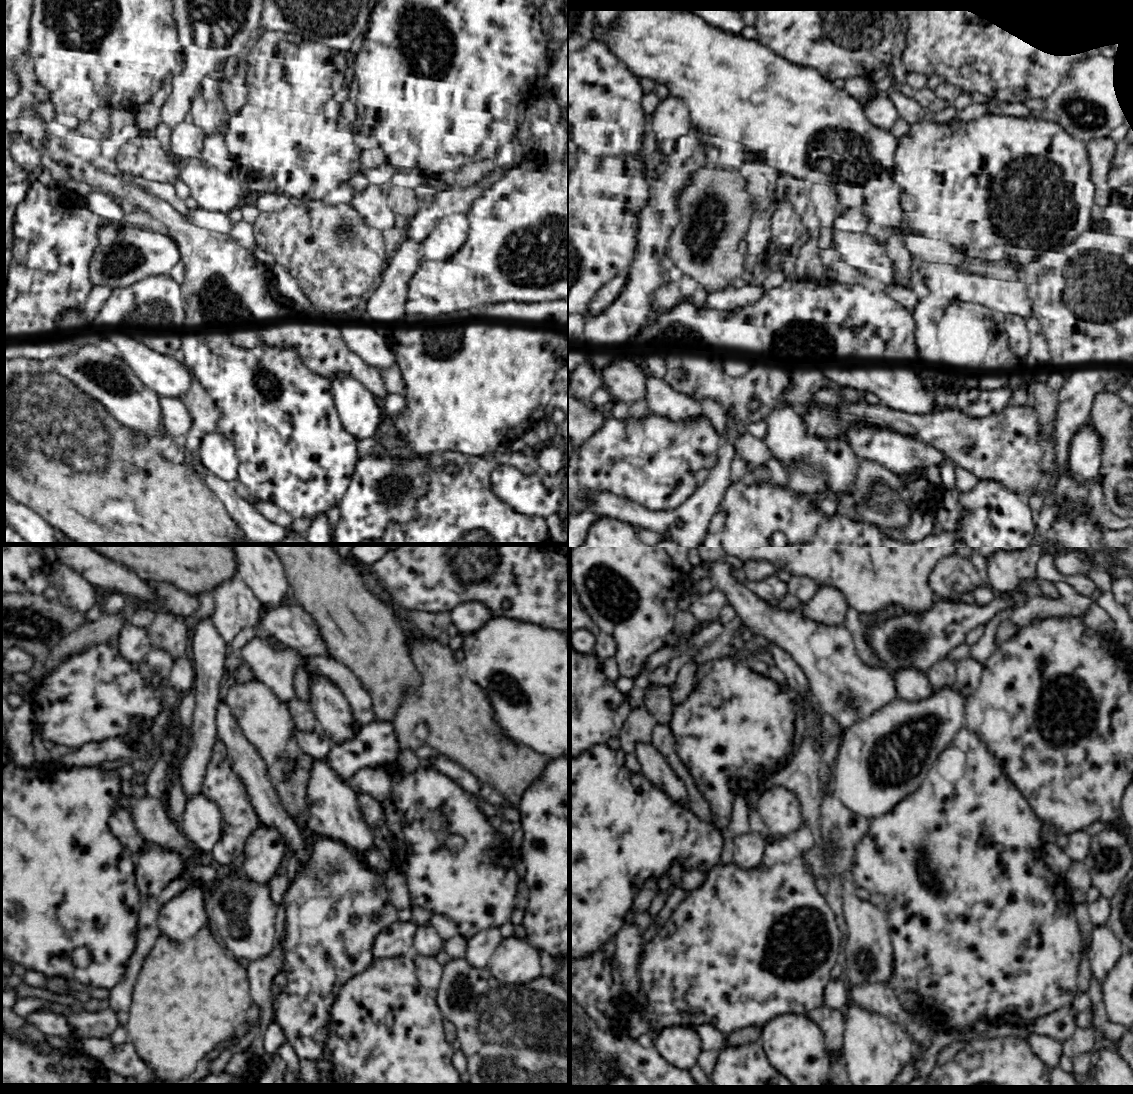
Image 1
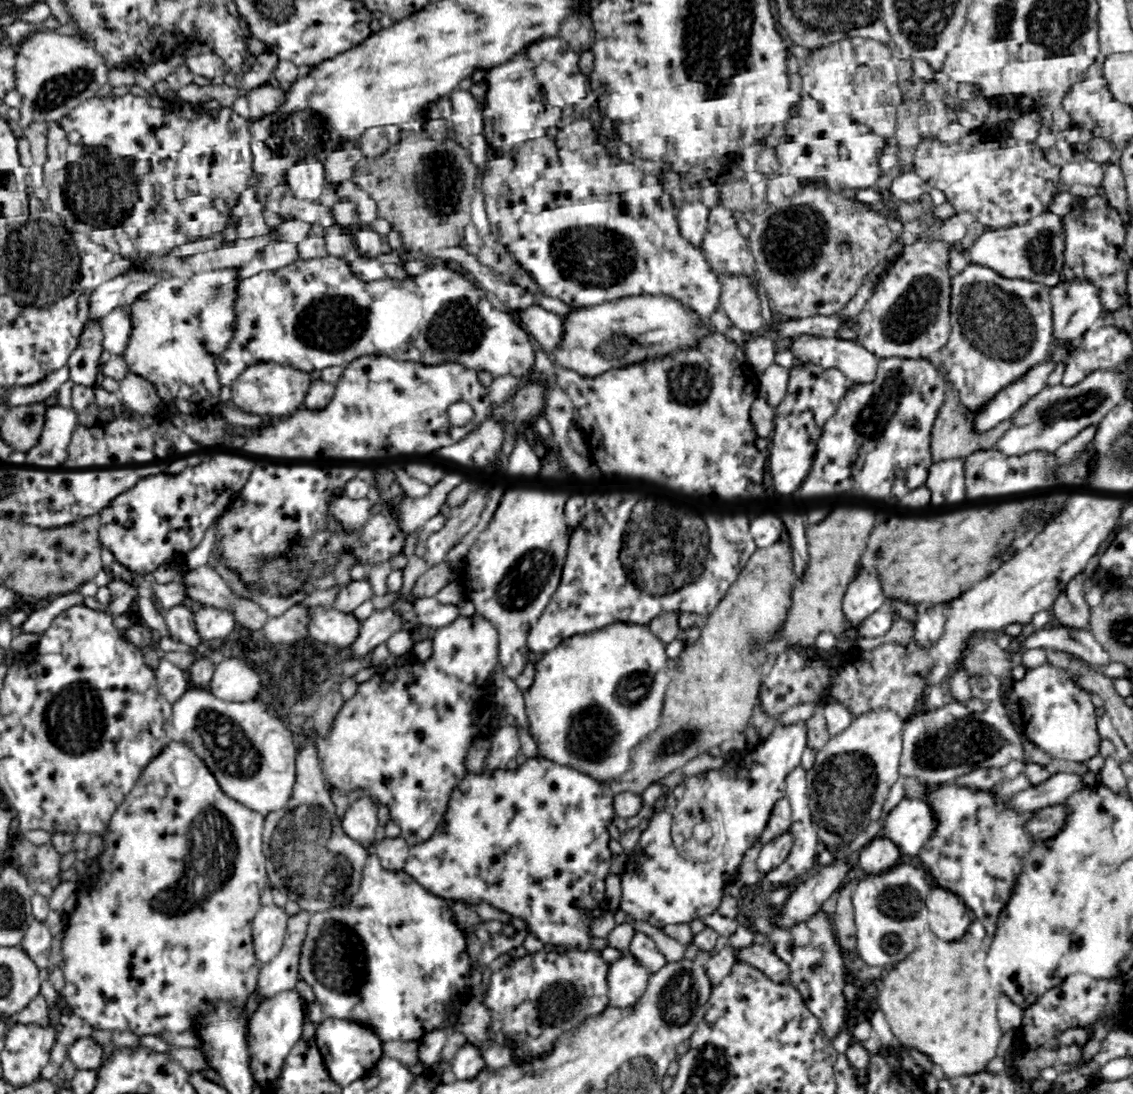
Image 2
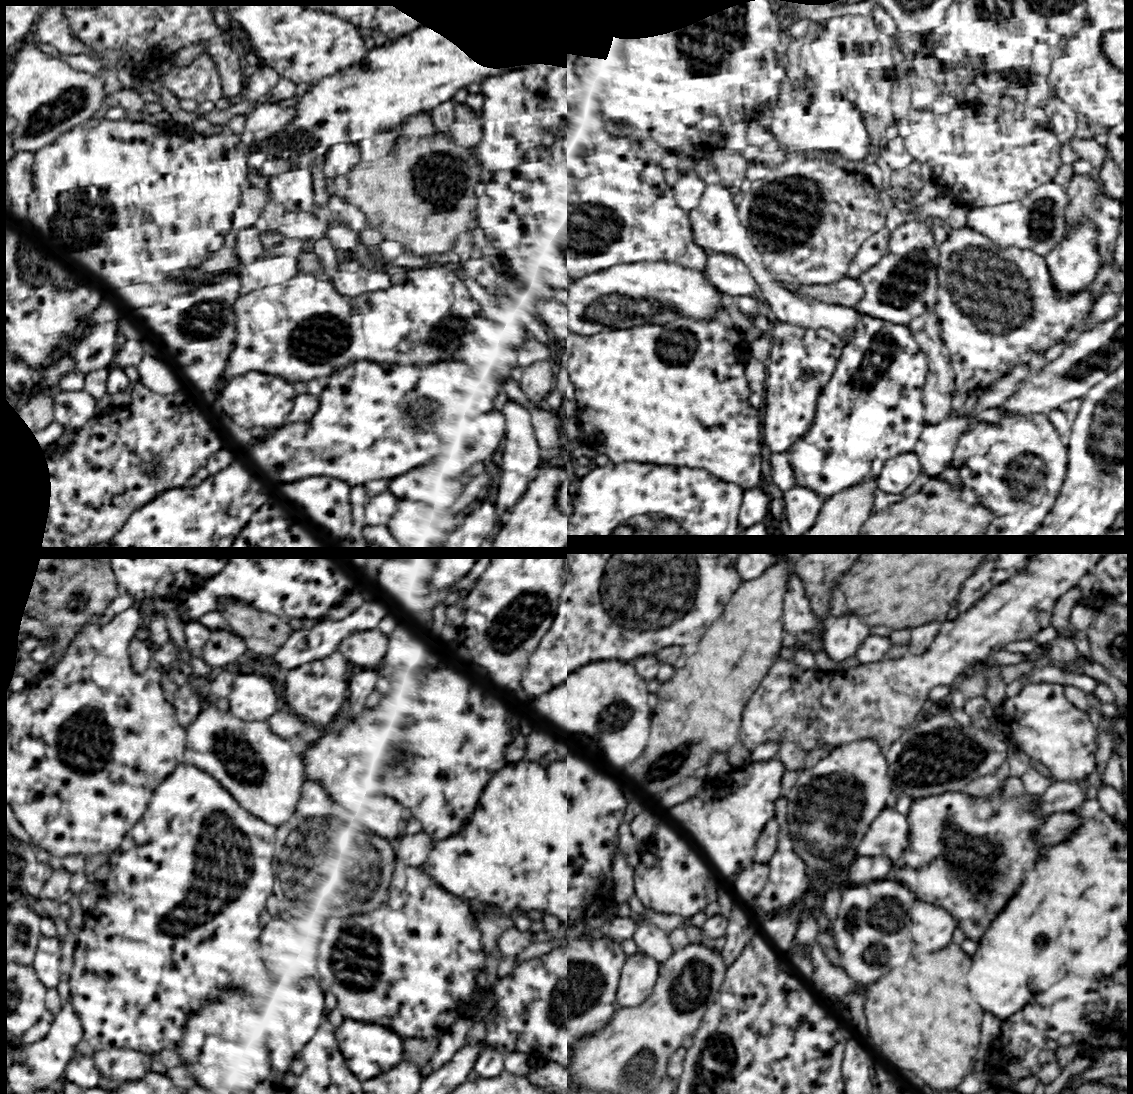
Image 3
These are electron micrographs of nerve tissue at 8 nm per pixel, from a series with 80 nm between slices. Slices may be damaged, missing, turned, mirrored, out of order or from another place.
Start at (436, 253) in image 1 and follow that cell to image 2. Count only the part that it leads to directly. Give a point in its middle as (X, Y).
(694, 219)

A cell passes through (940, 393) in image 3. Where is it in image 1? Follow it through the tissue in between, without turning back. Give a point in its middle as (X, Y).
(196, 401)

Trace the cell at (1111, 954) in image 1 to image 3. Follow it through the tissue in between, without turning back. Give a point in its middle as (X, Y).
(48, 962)

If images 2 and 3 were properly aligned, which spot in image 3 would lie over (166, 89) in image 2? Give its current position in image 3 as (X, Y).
(155, 111)

